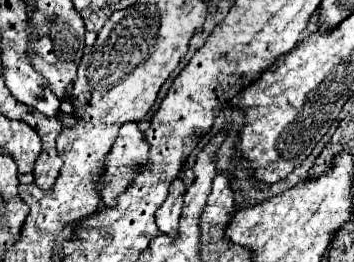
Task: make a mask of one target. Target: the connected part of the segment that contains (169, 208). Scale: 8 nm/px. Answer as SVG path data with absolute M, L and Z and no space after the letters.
M177 178L169 188L167 200L155 212L157 228L161 234L173 236L173 238L177 236L177 222L179 222L181 208L183 208L183 194L185 194L185 184Z

